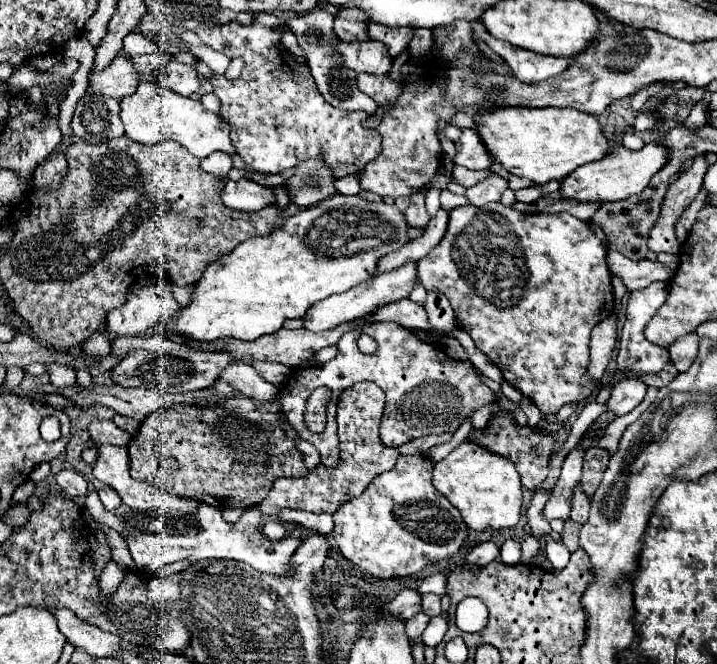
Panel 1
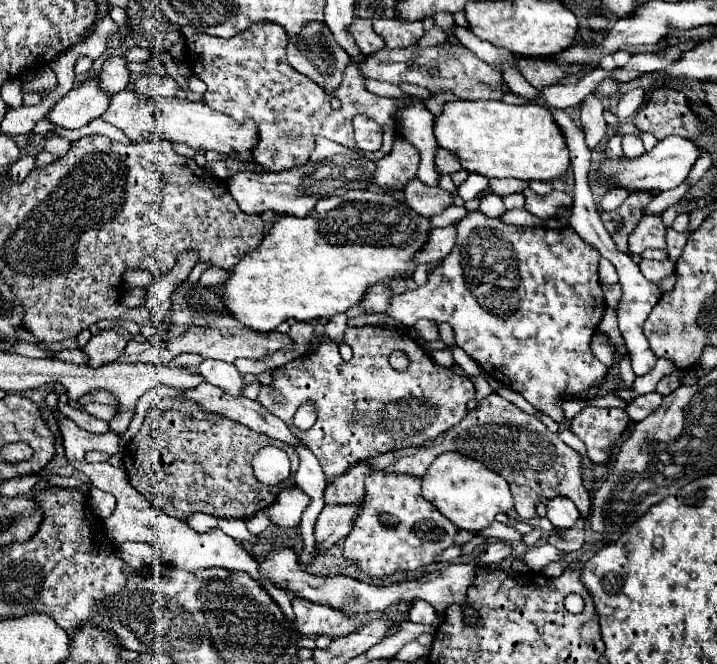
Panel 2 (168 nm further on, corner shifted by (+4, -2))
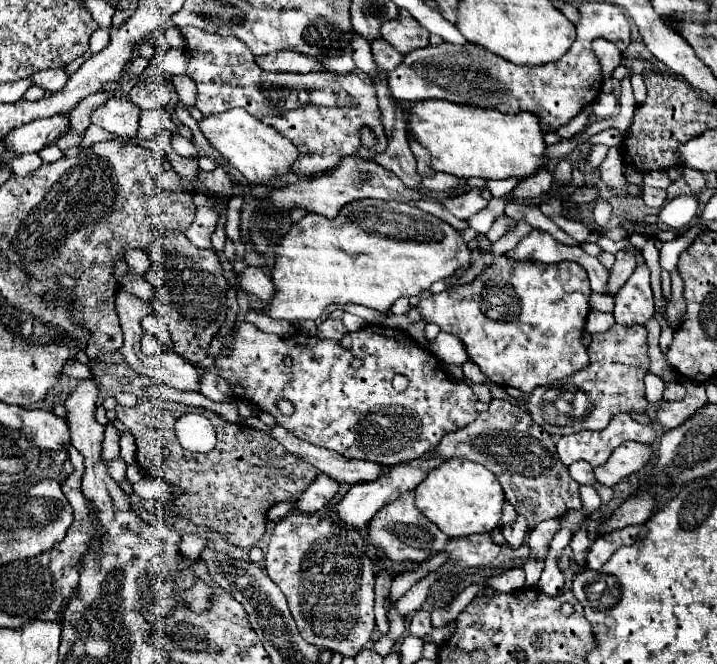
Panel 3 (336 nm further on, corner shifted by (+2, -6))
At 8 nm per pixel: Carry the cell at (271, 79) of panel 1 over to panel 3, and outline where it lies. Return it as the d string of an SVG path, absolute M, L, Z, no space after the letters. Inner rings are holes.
M183 27L181 33L191 55L187 75L197 83L197 109L203 115L213 115L233 107L245 107L253 117L285 135L299 149L299 157L289 167L289 173L309 177L335 167L343 155L373 159L385 151L387 135L381 123L379 101L371 79L363 71L355 69L351 75L331 75L329 71L307 75L269 73L255 63L255 55L235 37L211 35L195 27ZM325 87L333 89L337 105L327 107L311 101L311 93ZM363 125L369 125L377 133L377 147L361 147L359 129Z

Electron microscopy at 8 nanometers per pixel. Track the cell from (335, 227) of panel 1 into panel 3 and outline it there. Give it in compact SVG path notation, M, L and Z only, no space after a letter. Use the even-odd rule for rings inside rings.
M361 199L341 207L335 219L325 219L315 213L307 213L299 223L295 223L285 235L273 245L275 265L271 271L271 281L275 285L275 295L267 301L265 313L271 319L285 319L289 323L301 319L319 319L325 305L347 305L357 303L377 311L387 311L399 297L419 295L429 289L435 281L449 277L455 269L469 265L469 247L461 233L435 215L423 213L417 207L397 201L377 201Z

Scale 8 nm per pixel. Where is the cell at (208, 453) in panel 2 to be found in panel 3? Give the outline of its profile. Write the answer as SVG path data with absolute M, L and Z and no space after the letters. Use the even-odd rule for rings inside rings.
M157 401L149 407L143 403L137 403L135 407L115 407L117 419L135 435L135 445L137 445L137 453L135 453L135 463L139 465L141 473L145 477L151 479L163 479L167 483L171 483L173 487L179 487L183 491L183 495L175 495L175 499L169 497L169 501L165 503L165 507L183 521L191 521L195 525L201 527L209 527L213 531L219 531L221 535L225 535L225 541L237 547L253 547L261 541L263 533L265 533L265 523L267 523L267 511L281 503L281 501L293 501L299 497L299 493L303 493L307 489L307 485L311 485L311 481L317 477L319 471L315 471L315 467L311 467L311 463L305 463L291 455L289 451L285 451L285 447L281 447L271 435L267 435L265 431L259 429L251 429L247 425L237 425L237 423L227 423L223 421L219 415L207 411L201 407L193 407L188 405L179 405L173 403L175 409L165 409L159 407ZM194 412L203 413L207 419L211 419L211 423L215 425L215 433L217 433L217 445L215 449L211 449L209 453L191 453L187 449L183 449L177 441L177 435L173 431L173 425L177 421L179 415L183 413Z

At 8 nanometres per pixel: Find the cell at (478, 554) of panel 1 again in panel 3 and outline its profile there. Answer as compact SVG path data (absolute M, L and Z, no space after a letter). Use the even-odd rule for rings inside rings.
M519 515L513 523L507 523L503 527L503 537L509 545L521 545L525 541L525 535L527 535L529 527L527 527L527 521Z

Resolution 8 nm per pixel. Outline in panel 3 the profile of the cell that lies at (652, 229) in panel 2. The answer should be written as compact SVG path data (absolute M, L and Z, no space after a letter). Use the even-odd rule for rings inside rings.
M633 245L615 253L617 261L615 261L613 269L609 271L611 273L611 277L609 277L609 295L615 295L615 291L631 277L631 273L635 271L635 259L639 255L641 255L641 251Z

